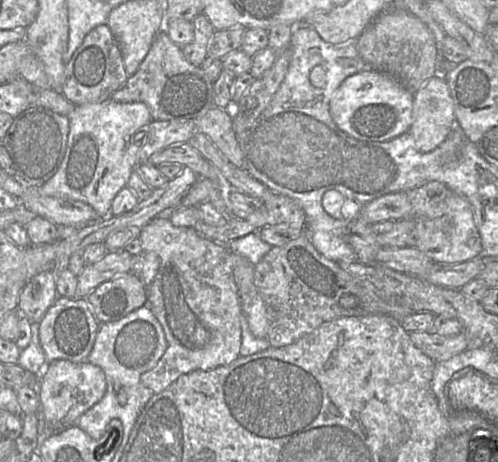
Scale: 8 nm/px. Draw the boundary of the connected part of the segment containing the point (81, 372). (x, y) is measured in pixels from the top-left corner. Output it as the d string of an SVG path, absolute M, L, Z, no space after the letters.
M56 360L47 363L40 374L38 392L40 414L50 429L51 435L76 426L80 416L104 397L106 389L103 371L90 362L74 363L68 360Z

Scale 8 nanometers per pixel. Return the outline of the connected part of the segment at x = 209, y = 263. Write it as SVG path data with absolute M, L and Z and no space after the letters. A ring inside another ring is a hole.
M156 217L140 228L138 239L144 253L153 252L160 260L155 278L148 287L147 305L161 324L167 341L165 353L157 366L143 376L143 384L159 393L183 374L211 370L240 357L243 312L227 246L199 236L193 227L174 226L162 217Z

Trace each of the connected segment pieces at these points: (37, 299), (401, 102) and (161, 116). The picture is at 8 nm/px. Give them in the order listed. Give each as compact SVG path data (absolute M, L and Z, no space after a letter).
M42 272L31 278L23 287L18 307L31 322L38 324L58 297L55 274Z
M366 67L347 77L333 94L330 115L336 126L363 142L386 142L409 131L413 94L396 78Z
M165 31L155 36L149 52L135 74L114 92L111 99L120 103L142 102L147 105L154 120L195 120L214 106L213 85L203 69L190 63Z

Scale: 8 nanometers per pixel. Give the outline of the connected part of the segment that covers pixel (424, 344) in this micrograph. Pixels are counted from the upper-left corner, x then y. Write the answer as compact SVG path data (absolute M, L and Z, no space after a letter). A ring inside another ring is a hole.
M412 332L409 334L414 345L436 363L444 362L467 350L465 333L454 336L442 336L429 332Z

